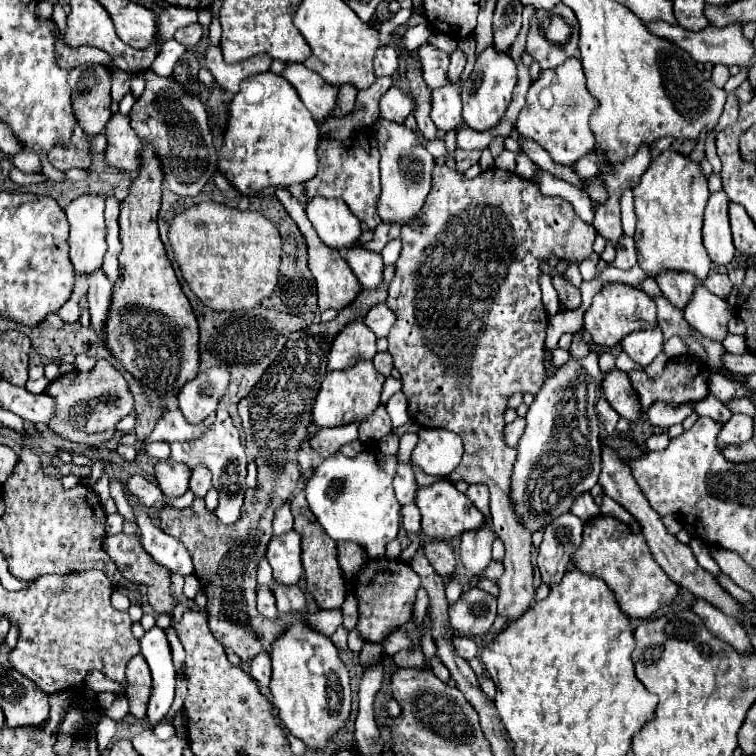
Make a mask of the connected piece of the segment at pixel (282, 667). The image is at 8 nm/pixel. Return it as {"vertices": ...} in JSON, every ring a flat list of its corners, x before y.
{"vertices":[[297,618,273,642,271,662,271,704,277,708,279,718,289,732,301,738,309,748,323,748,327,740,343,728,351,712,349,670,343,664,337,646,331,638,311,628,305,618]]}

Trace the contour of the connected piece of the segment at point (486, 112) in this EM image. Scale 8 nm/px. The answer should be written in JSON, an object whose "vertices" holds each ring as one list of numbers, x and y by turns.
{"vertices":[[487,46,481,56,475,62,475,68,471,72,471,78,467,80,467,86,461,88,461,100,463,100,463,120,473,130,489,130,503,118,509,102,511,92,517,84,517,64,507,52,497,52,495,48]]}

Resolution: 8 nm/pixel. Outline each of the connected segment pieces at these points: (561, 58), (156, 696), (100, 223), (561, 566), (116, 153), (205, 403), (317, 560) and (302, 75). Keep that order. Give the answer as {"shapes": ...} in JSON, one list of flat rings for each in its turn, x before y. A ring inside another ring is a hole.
{"shapes":[[[559,2,557,8,549,10,549,12,535,10,535,14,531,18,531,28,529,28,529,34,527,34,527,46,525,46,525,50,545,70,545,68,559,66,561,62,565,62,571,56,579,58,577,40,579,40,577,18,575,18,575,14,573,14,571,8,567,8,565,4],[555,18,563,18,565,24,571,28,565,42,551,40,547,36,549,28,551,28,551,22]],[[153,626,141,640,141,654,145,656,151,676,153,676,153,694,149,700,147,716,149,722,159,722,171,708,173,696,175,696,175,666,173,666,173,654,167,640,167,632,159,626]],[[83,194,79,198,75,198,67,208,67,220,71,224,71,262,75,272,79,274,91,274,93,270,101,268,103,264,103,256,105,256,105,236,107,236,107,226,105,226,105,196,103,194]],[[571,512,557,516,553,524,545,528,545,538,539,546,537,566,543,582,561,582,571,556,577,552,583,540,583,520]],[[121,112,113,114,105,130,107,130,107,148,105,148,107,164,129,172,139,170,143,164,141,160,143,142,133,132,133,128,129,128,129,116,123,116]],[[211,368,189,380,179,392,179,410,189,424,201,424,209,414,217,410,225,388,229,384,229,372,225,368]],[[305,488,291,500,291,512,295,516,295,530,301,534,301,548,303,548,303,568,305,568,305,580,307,580,307,590,315,596,317,604,321,608,341,608,345,600,345,580,343,572,337,560,337,542,329,540,325,536,325,530,317,520,313,520,313,512,309,512,305,500]],[[287,64,283,78,287,78,303,104,309,108,317,122,325,122,333,114,333,104,337,104,337,86,325,84,317,72,305,68,303,64]]]}

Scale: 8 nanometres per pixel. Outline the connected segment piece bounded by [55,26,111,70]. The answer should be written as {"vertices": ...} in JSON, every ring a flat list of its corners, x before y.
{"vertices":[[55,27,55,56,59,66,65,70,71,70,75,66,81,66,85,62,111,62,111,56,105,50,93,48,93,46,77,46,77,48,69,48,67,44,59,42,59,29]]}

